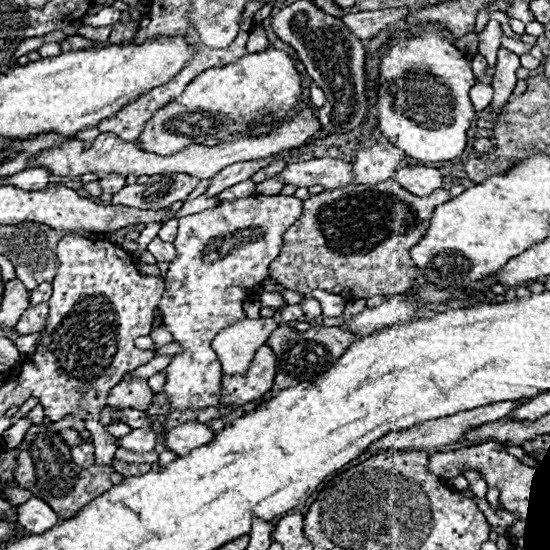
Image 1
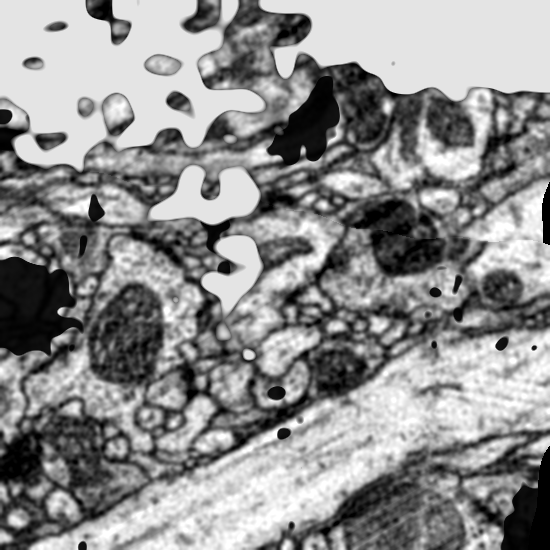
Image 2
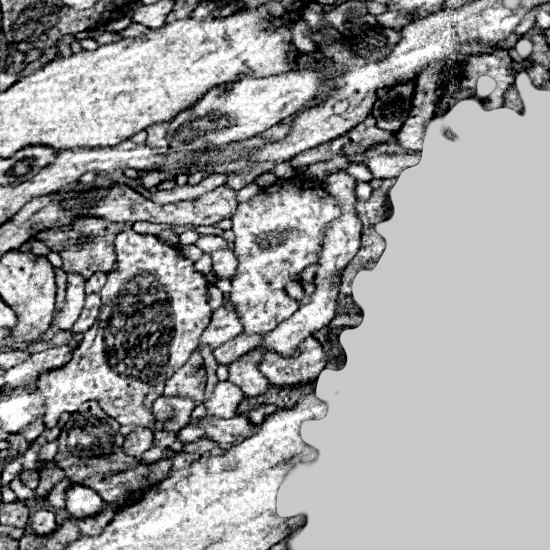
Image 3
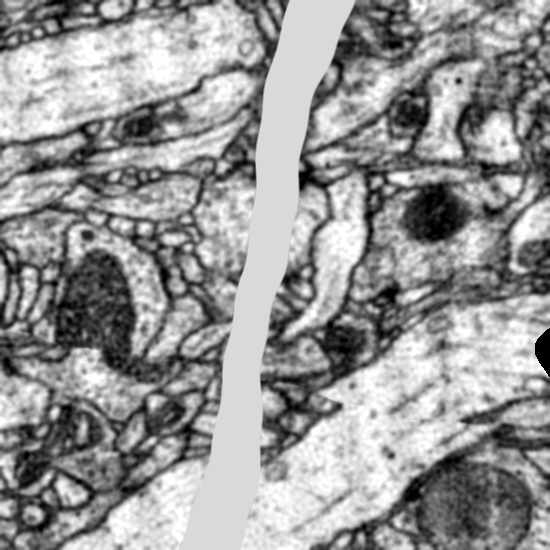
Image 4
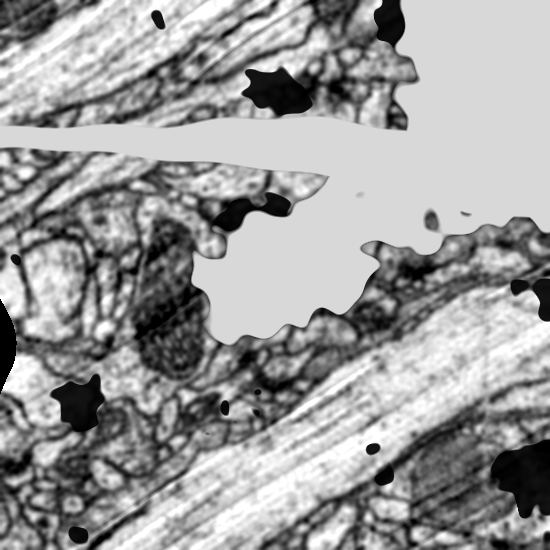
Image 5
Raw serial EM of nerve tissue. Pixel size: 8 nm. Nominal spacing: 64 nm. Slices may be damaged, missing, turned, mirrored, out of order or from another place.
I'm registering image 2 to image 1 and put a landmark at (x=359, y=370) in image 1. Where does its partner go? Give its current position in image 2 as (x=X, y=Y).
(x=398, y=388)

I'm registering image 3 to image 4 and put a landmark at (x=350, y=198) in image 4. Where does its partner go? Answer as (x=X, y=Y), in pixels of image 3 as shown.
(x=343, y=193)

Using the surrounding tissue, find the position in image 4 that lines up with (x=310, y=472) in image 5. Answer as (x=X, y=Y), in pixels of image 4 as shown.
(x=320, y=505)

